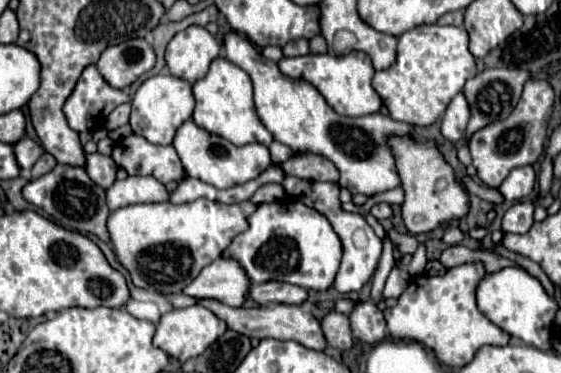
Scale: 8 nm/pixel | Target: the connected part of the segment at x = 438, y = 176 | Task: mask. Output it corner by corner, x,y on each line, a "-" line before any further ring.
393,138
391,148
397,160
401,186
405,188
403,224
409,234
429,232
445,222
461,218
469,210
465,188
457,182
453,168
445,162
435,142
415,142
411,138

